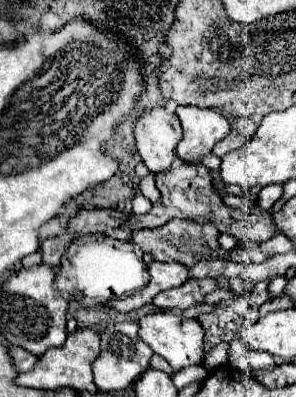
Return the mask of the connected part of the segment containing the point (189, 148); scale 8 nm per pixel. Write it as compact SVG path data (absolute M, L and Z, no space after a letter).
M186 105L178 107L176 115L182 123L182 139L176 145L176 155L188 163L198 163L202 155L210 153L230 133L228 119L214 109Z

